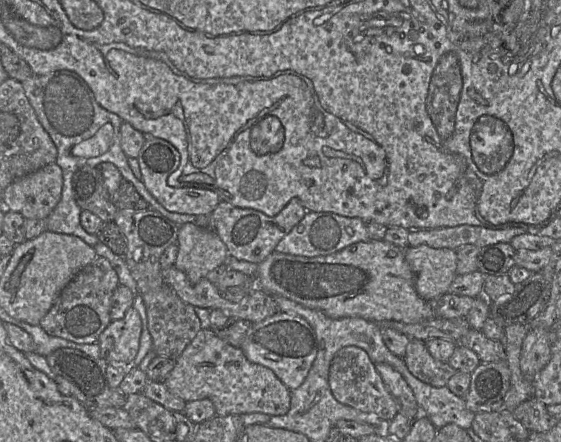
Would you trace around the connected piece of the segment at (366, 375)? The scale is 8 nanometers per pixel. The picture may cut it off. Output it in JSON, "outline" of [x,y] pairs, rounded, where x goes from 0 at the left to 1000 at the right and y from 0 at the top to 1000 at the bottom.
{"outline":[[[636,783],[613,785],[597,801],[586,837],[586,873],[602,910],[647,932],[668,934],[683,952],[697,952],[709,934],[709,912],[688,878],[668,824],[656,799]]]}

